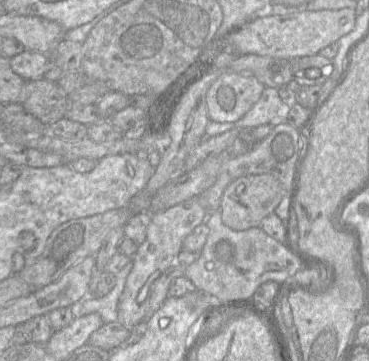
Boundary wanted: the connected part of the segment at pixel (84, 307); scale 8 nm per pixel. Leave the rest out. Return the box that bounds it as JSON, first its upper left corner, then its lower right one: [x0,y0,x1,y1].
[71,261,133,323]

